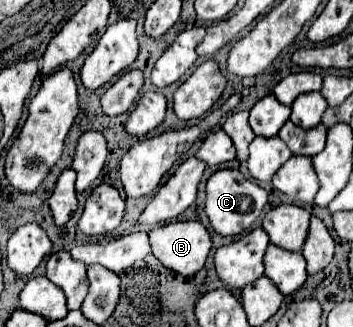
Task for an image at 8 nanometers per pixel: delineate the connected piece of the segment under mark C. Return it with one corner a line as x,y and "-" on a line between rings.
220,169
206,181
204,211
210,219
212,229
218,235
234,237
234,235
240,235
242,231
246,231
256,221
256,217
262,213
262,207
266,205
266,201
268,201
268,193
254,181
244,179
238,169

